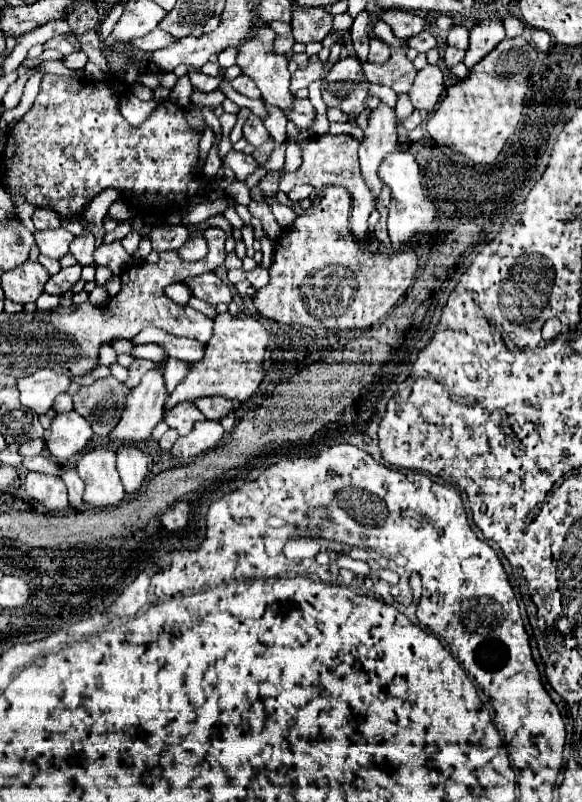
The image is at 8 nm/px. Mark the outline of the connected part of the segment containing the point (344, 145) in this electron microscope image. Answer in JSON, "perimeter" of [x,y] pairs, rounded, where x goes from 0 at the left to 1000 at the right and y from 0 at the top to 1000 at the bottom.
{"perimeter":[[[553,167],[553,170],[536,170],[533,177],[519,185],[519,207],[509,214],[488,217],[481,224],[481,237],[498,239],[512,229],[533,229],[543,237],[553,237],[557,232],[591,232],[605,242],[605,269],[601,269],[601,282],[612,297],[622,302],[632,297],[632,269],[643,262],[646,244],[632,234],[632,229],[622,222],[619,214],[619,202],[615,202],[615,185],[619,177],[598,167]]]}

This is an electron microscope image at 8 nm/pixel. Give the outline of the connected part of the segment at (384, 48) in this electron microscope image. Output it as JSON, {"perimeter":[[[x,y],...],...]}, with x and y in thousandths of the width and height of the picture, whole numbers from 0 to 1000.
{"perimeter":[[[643,45],[636,47],[632,77],[639,77],[639,80],[660,80],[663,72],[670,72],[670,67],[674,67],[674,60],[663,52],[656,52],[653,47],[643,47]]]}

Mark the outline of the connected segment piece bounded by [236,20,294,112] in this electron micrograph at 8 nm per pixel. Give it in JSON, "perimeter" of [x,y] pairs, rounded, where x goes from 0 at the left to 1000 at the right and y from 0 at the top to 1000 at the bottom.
{"perimeter":[[[443,25],[440,27],[440,42],[430,50],[423,50],[419,55],[409,57],[405,80],[412,82],[412,87],[416,87],[419,95],[426,95],[430,100],[436,100],[436,105],[447,110],[450,125],[457,130],[467,130],[467,132],[478,132],[478,135],[488,135],[491,140],[498,140],[502,125],[505,125],[505,120],[495,112],[502,92],[495,90],[495,75],[491,75],[491,70],[488,67],[474,67],[467,62],[467,55],[471,55],[471,40],[464,37],[464,30]]]}

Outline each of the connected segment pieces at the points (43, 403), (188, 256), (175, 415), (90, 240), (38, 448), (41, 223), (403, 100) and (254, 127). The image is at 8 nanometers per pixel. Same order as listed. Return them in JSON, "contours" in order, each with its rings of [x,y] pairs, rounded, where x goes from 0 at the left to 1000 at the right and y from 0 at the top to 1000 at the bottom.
{"contours":[[[[69,459],[52,469],[31,474],[27,484],[34,486],[38,506],[76,516],[89,509],[89,501],[100,491],[113,489],[120,471],[113,466],[100,466],[86,459]]],[[[326,289],[323,302],[306,312],[306,317],[316,324],[344,324],[347,319],[354,319],[357,309],[354,309],[354,299],[347,294],[347,289]]],[[[309,501],[299,509],[292,509],[282,519],[282,526],[306,536],[309,544],[316,544],[320,539],[326,539],[326,534],[333,531],[333,526],[347,524],[347,514],[340,514],[340,509],[333,509],[333,501]]],[[[144,284],[144,289],[141,289],[141,294],[134,294],[124,304],[120,304],[120,314],[127,317],[127,322],[134,324],[134,329],[141,329],[141,332],[151,332],[151,329],[158,329],[162,327],[162,309],[165,309],[165,304],[162,304],[162,292],[151,287],[151,284]]],[[[72,546],[41,551],[41,554],[34,556],[34,566],[38,566],[38,569],[65,569],[72,561],[76,561],[76,549],[72,549]]],[[[62,259],[58,267],[55,267],[55,277],[58,277],[62,287],[100,284],[103,282],[103,269],[86,259]]],[[[687,117],[687,120],[684,120],[684,130],[680,130],[684,150],[691,150],[691,147],[704,145],[704,140],[708,140],[708,137],[711,137],[711,132],[708,132],[708,127],[704,127],[701,117]]],[[[436,142],[426,145],[426,150],[423,150],[419,157],[416,157],[416,165],[419,165],[419,172],[423,172],[436,185],[443,185],[443,182],[450,182],[457,175],[464,175],[464,167],[460,167],[460,162],[454,160],[450,150],[447,150],[443,145],[436,145]]]]}

